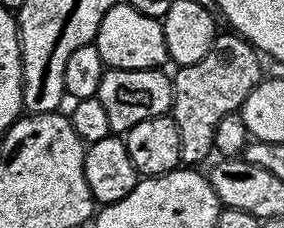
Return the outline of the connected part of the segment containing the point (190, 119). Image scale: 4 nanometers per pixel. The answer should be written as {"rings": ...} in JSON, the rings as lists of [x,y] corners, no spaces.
{"rings":[[[219,32],[214,38],[212,47],[208,51],[208,55],[204,55],[204,59],[200,59],[191,65],[183,65],[173,74],[174,82],[174,104],[172,106],[172,116],[176,127],[180,131],[180,155],[182,156],[181,164],[186,167],[201,166],[201,161],[205,159],[209,153],[215,152],[214,136],[216,135],[216,123],[220,123],[220,119],[224,119],[230,113],[237,113],[242,108],[244,99],[248,99],[248,95],[258,82],[263,80],[262,61],[257,49],[246,40],[245,37],[233,32]]]}

